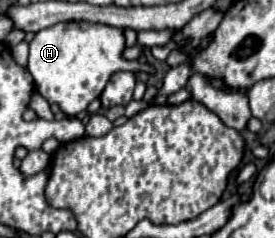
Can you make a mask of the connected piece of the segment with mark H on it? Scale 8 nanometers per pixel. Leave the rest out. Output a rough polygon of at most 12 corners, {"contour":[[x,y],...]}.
{"contour":[[59,22],[29,42],[37,92],[79,114],[129,62],[123,30]]}

